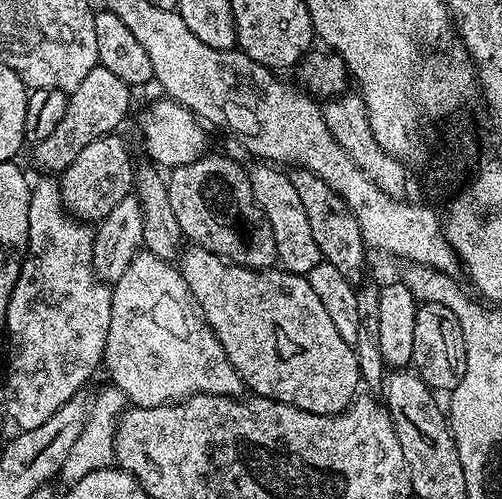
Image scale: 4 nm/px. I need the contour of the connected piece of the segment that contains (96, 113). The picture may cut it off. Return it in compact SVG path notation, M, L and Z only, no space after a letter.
M100 65L93 67L91 73L83 77L79 89L68 92L67 113L63 113L63 121L59 121L59 126L47 136L47 141L36 144L32 148L34 161L45 170L42 172L66 171L71 161L79 157L79 152L86 145L91 145L91 141L116 132L117 126L129 115L129 95L131 88L123 81L119 81L115 73L110 73Z

